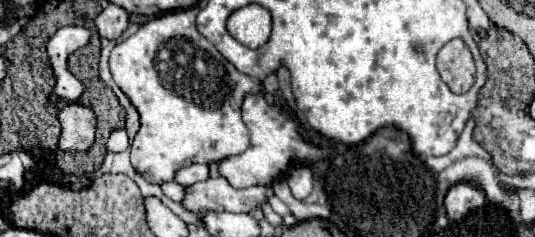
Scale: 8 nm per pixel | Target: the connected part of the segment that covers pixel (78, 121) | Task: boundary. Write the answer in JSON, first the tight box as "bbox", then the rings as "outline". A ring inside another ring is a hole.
{"bbox":[58,103,96,151],"outline":[[[68,103],[60,109],[58,121],[62,127],[58,147],[62,151],[88,151],[96,131],[96,115],[90,107]]]}

